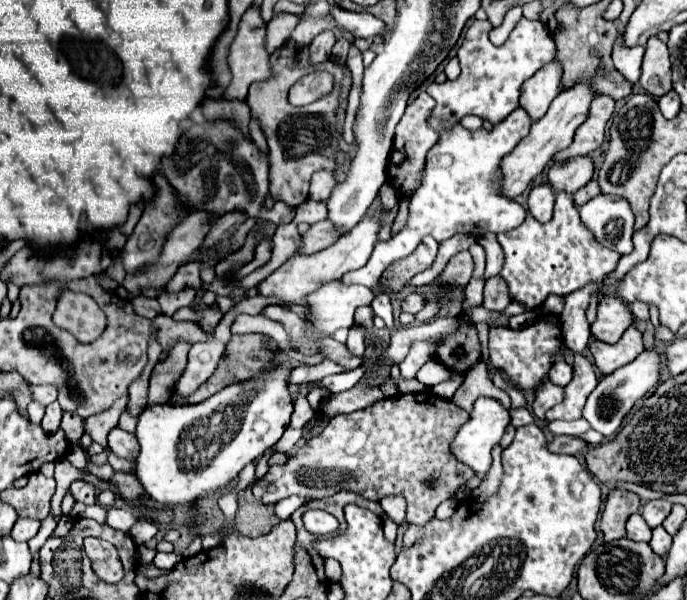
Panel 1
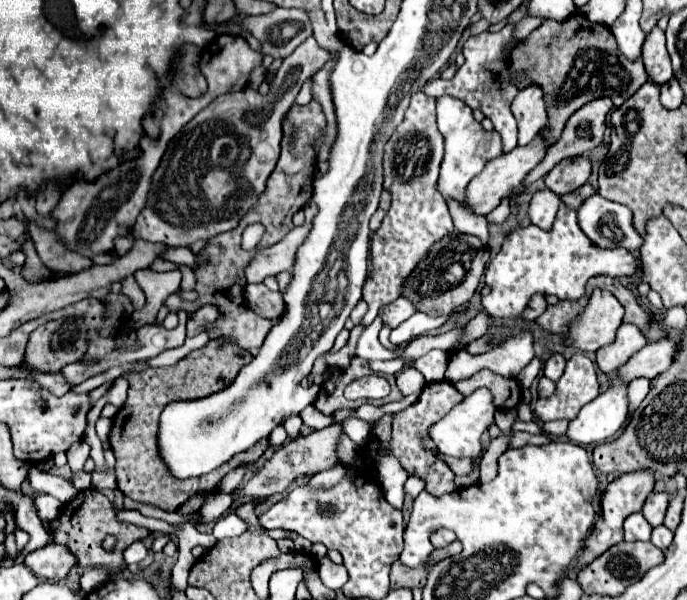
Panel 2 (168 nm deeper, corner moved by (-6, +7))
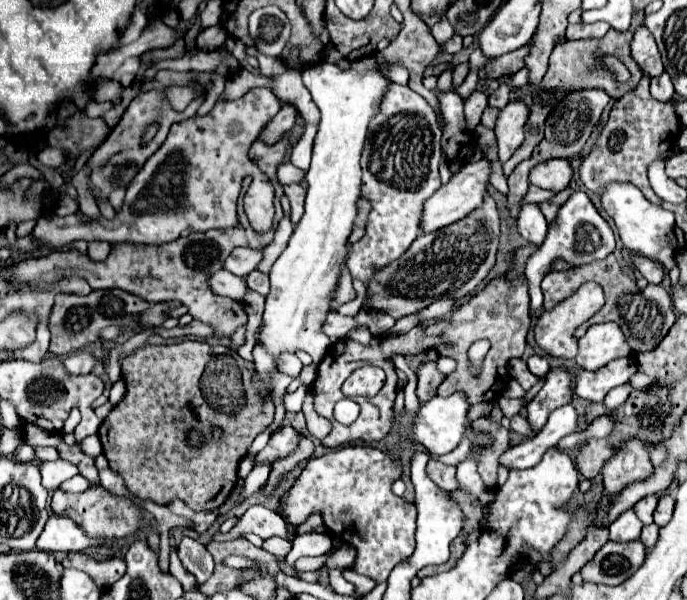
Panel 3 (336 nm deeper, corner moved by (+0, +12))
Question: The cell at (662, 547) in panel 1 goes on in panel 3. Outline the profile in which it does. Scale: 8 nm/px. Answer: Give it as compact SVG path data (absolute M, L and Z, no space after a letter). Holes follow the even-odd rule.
M650 524L650 526L644 526L642 528L642 536L640 536L640 540L644 542L644 546L648 548L648 550L652 550L654 548L654 544L656 544L656 540L658 540L658 526L656 524Z

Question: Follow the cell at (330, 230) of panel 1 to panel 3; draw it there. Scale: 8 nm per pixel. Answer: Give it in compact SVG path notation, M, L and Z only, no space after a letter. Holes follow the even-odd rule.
M234 248L234 252L224 262L224 268L230 270L234 276L244 278L252 270L258 268L262 256L264 256L262 250L254 250L254 248Z

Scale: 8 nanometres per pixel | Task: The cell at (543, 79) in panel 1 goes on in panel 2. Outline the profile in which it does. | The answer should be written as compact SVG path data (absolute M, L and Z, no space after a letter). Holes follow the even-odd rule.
M528 87L520 91L512 101L512 115L518 123L518 145L528 145L548 121L540 87Z

